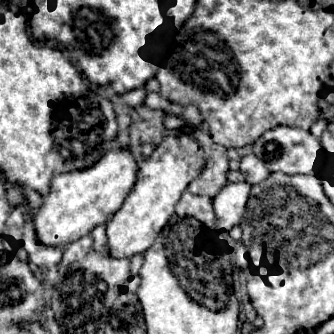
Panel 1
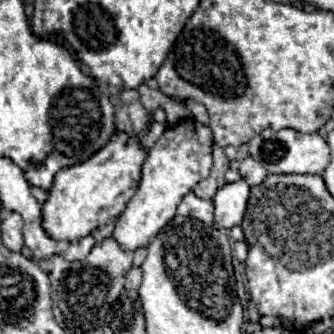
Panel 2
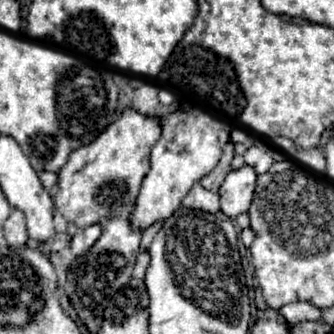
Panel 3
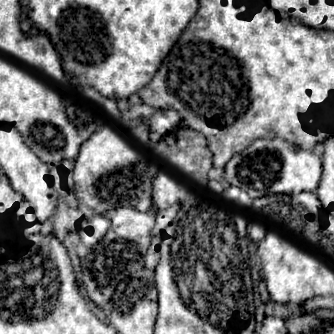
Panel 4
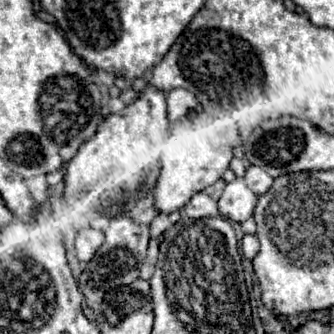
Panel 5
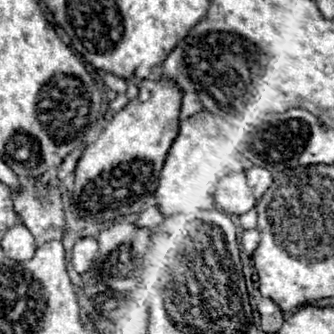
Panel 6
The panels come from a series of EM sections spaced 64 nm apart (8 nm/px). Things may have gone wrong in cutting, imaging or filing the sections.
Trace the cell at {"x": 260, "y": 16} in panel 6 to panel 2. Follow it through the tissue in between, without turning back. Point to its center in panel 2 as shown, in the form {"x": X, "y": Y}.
{"x": 256, "y": 63}

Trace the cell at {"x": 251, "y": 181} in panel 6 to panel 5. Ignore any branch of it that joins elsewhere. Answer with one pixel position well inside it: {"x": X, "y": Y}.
{"x": 259, "y": 182}

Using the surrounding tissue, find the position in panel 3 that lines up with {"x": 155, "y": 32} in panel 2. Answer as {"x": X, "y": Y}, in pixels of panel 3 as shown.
{"x": 147, "y": 49}

